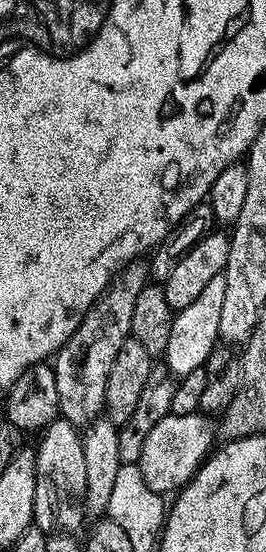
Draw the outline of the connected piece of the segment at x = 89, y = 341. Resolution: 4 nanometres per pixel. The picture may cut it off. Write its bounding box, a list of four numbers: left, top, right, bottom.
[52,261,148,429]

